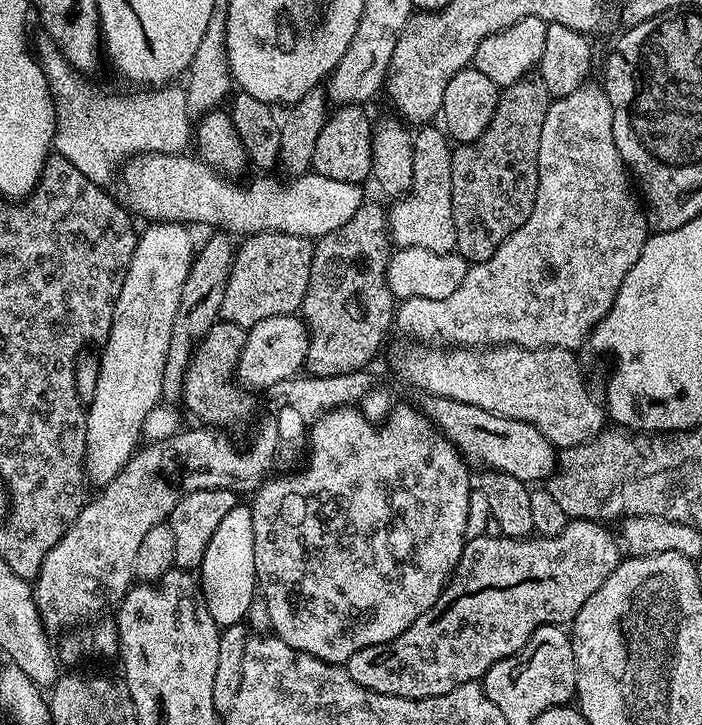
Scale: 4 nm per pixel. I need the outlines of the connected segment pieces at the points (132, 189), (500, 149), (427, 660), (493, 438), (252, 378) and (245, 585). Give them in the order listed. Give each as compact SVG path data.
M137 154L127 161L123 172L124 184L128 187L126 207L137 217L145 216L148 222L197 220L200 224L223 226L232 234L285 232L319 238L350 222L350 218L354 218L356 211L366 202L365 189L361 185L338 182L338 178L326 178L315 170L289 179L288 185L279 184L272 174L260 174L256 184L243 188L232 181L235 179L215 172L203 160L191 160L188 154Z
M539 74L507 85L498 98L490 126L474 142L452 148L452 213L456 251L472 264L489 260L514 230L530 218L538 190L538 142L550 97Z
M569 519L564 530L556 536L533 535L531 538L515 540L509 536L499 534L476 537L473 535L465 543L462 558L458 562L456 569L452 571L452 576L448 579L448 585L442 590L438 602L434 602L434 606L430 606L430 610L426 610L426 614L422 614L422 618L418 618L409 628L402 630L402 634L398 634L398 638L378 646L366 646L362 650L355 652L348 659L346 665L350 678L354 678L354 682L358 686L362 686L371 692L397 696L398 698L410 698L411 700L421 700L438 694L450 694L450 690L454 690L458 686L479 681L487 674L494 662L498 662L507 656L515 656L518 650L522 650L522 646L526 646L526 642L530 638L530 634L534 634L534 630L538 630L544 624L564 626L575 620L578 610L582 610L582 606L590 598L590 594L594 594L594 590L598 590L598 586L602 586L602 582L606 582L606 578L610 578L610 574L614 574L614 570L619 566L622 559L622 545L613 533L611 536L604 528L607 527L603 523L594 520Z
M425 395L423 399L418 404L420 411L440 429L469 465L481 464L481 469L510 474L525 482L544 482L555 472L558 449L534 426L450 398Z
M299 315L275 316L251 325L240 360L236 363L236 376L241 385L249 389L265 390L275 383L291 380L303 369L308 353L308 325Z
M238 502L226 518L214 530L214 538L210 538L210 546L206 546L206 554L198 569L199 588L203 593L205 604L210 610L210 618L220 625L221 629L241 623L250 613L250 604L258 596L256 571L254 570L254 522L252 510L247 503Z

